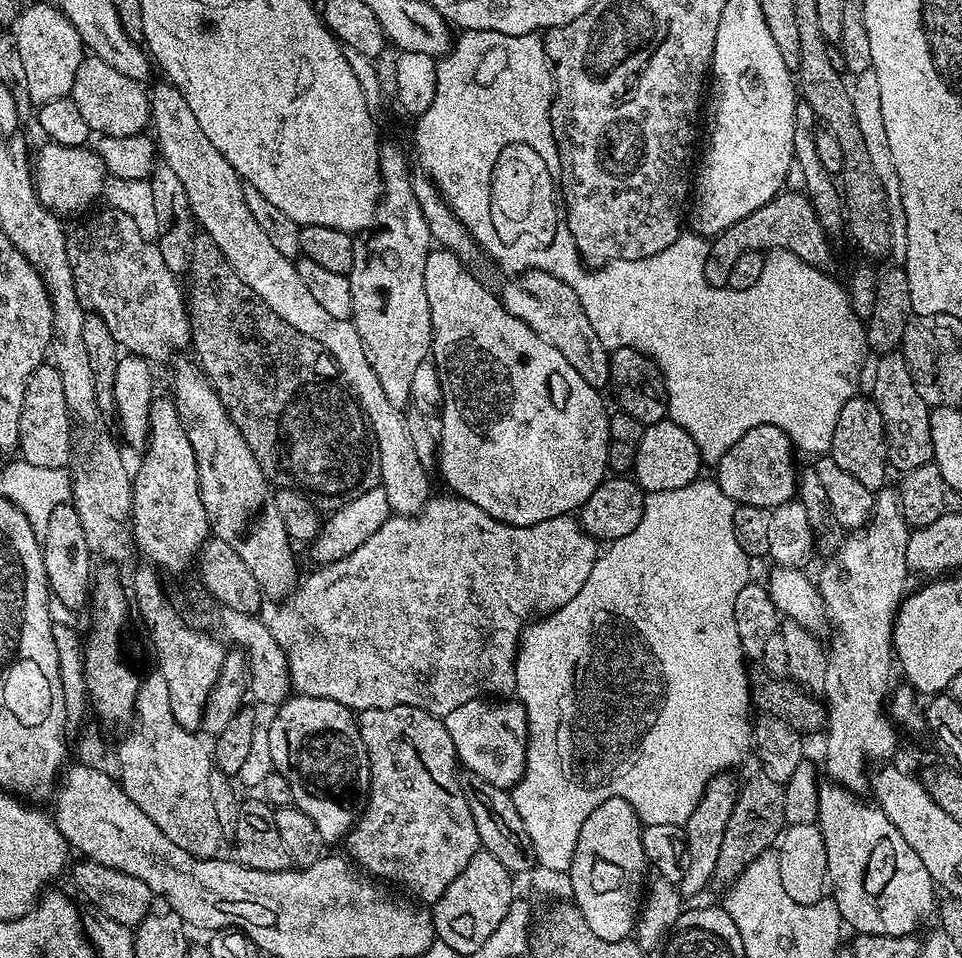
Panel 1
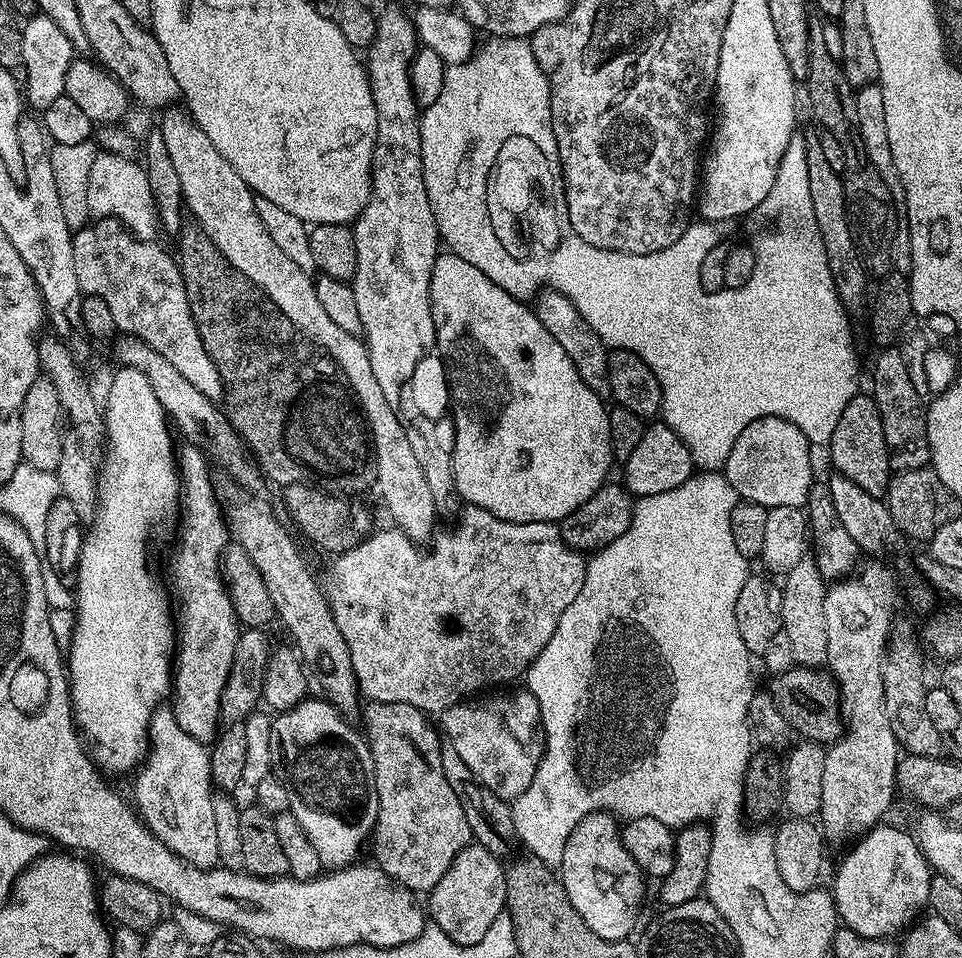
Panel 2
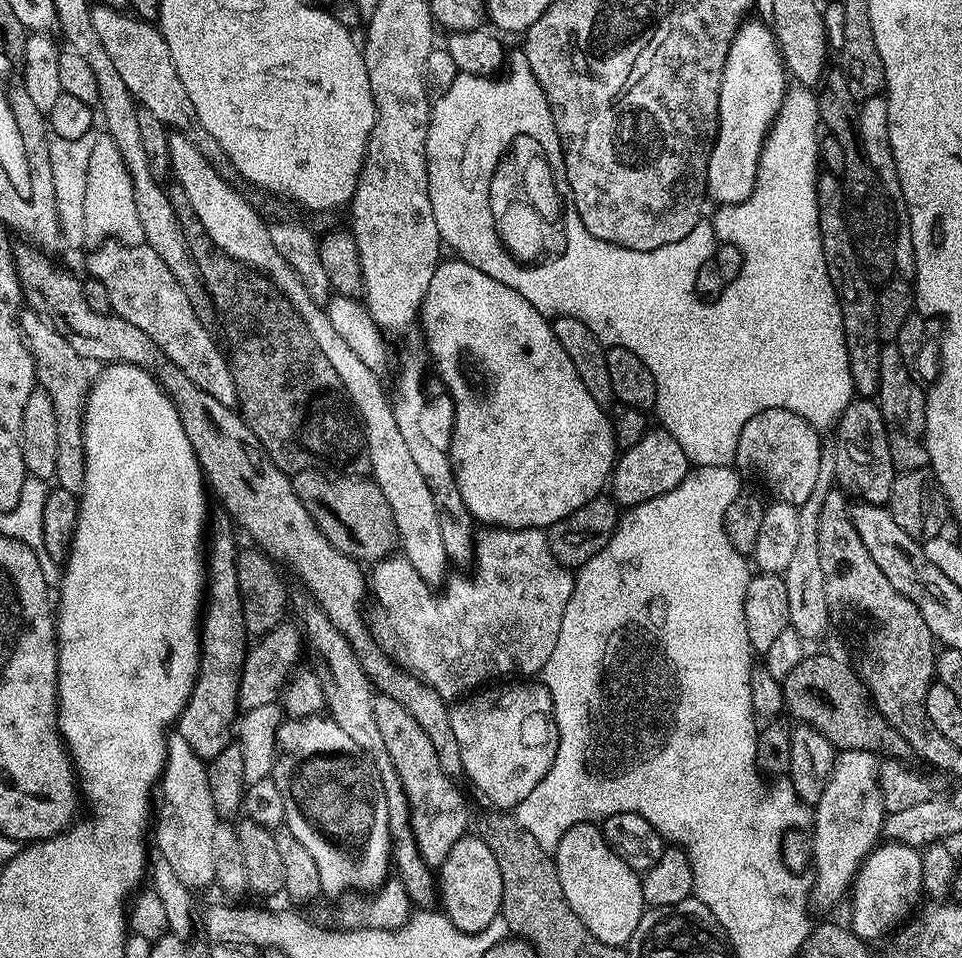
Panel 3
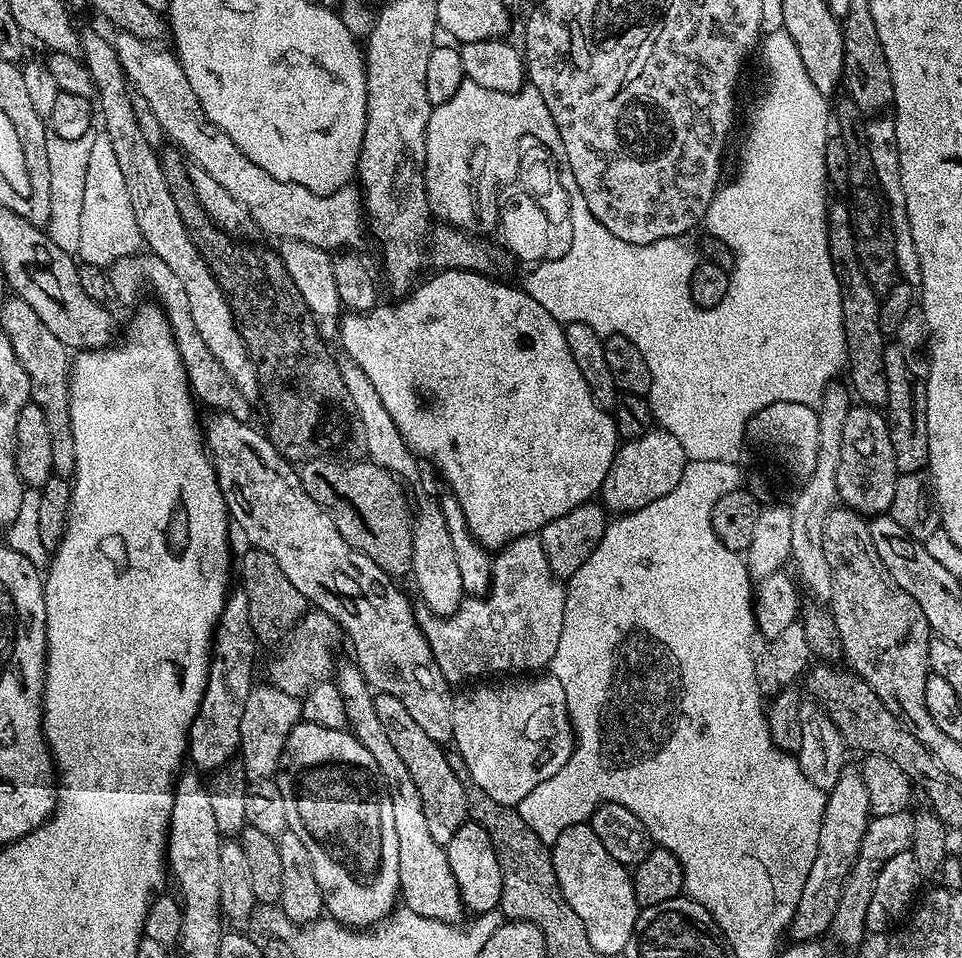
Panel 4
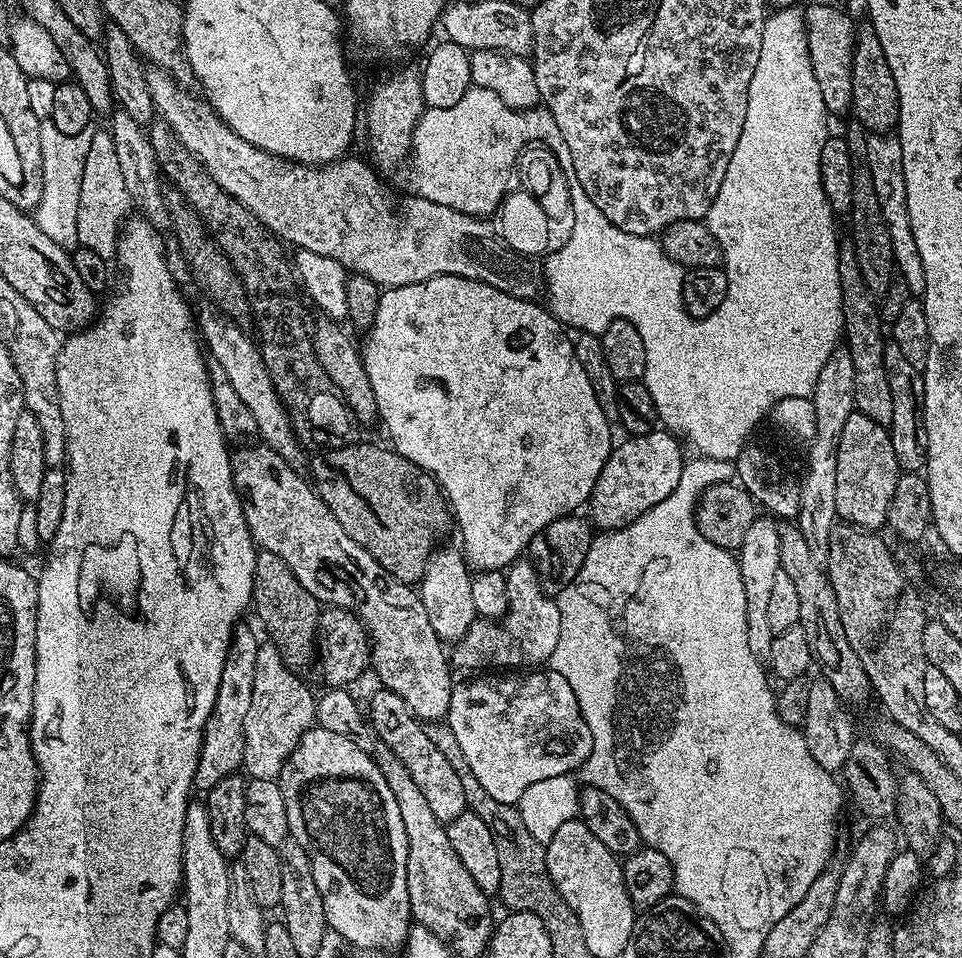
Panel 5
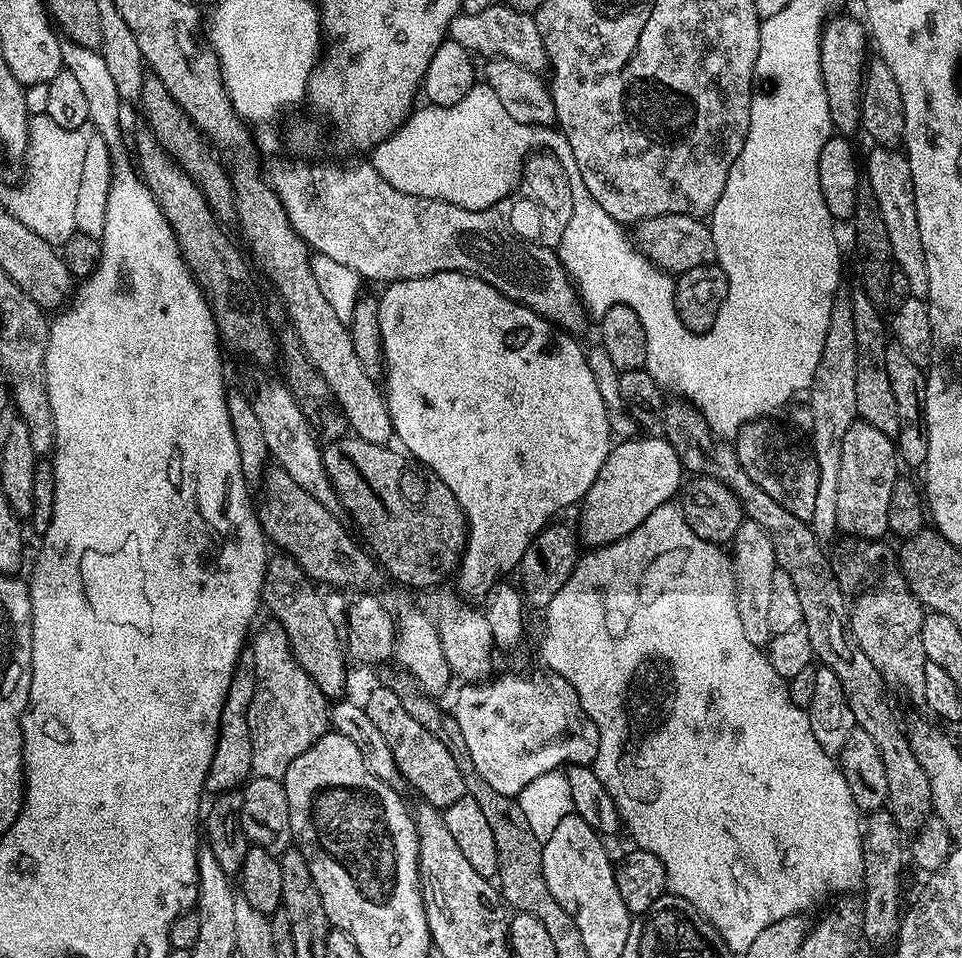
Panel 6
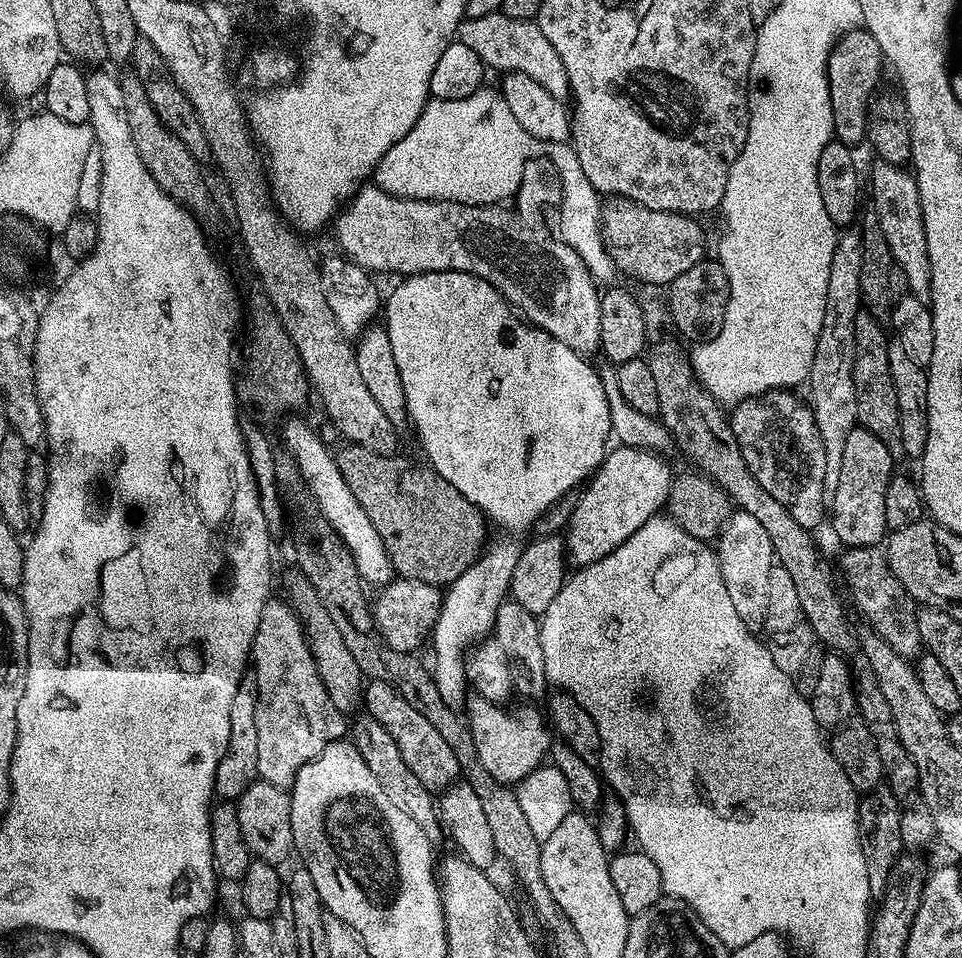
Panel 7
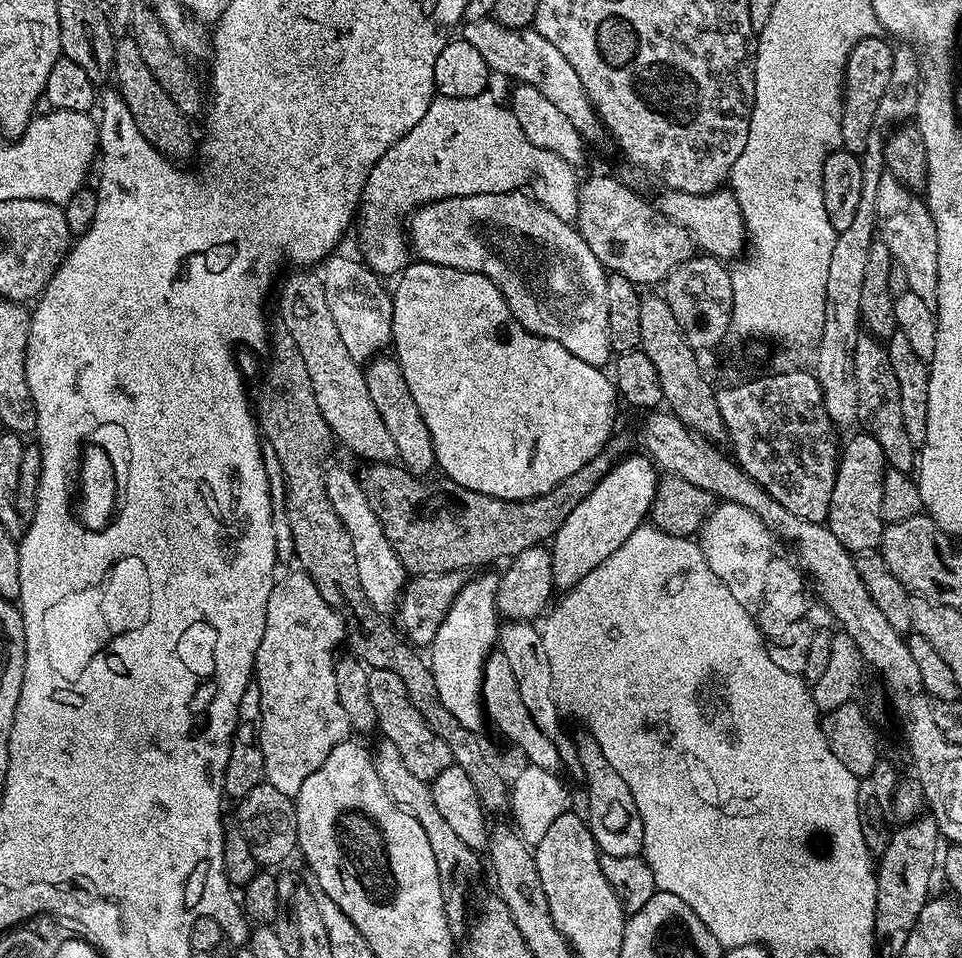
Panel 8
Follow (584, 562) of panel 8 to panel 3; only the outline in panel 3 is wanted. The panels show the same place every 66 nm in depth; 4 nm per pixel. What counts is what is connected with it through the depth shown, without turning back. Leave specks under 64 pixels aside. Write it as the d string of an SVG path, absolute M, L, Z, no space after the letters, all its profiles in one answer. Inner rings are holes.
M656 426L646 433L642 442L634 442L634 446L619 453L610 477L610 495L617 505L629 509L635 504L650 502L650 498L658 498L658 494L666 494L666 490L674 490L674 486L686 478L689 470L682 446L678 446L670 433Z

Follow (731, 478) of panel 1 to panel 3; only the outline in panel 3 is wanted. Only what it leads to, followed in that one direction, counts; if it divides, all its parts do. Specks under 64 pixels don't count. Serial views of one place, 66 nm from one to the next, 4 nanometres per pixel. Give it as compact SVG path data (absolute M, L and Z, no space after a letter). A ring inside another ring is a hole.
M768 408L762 414L750 418L750 422L746 422L746 426L742 426L742 434L738 438L735 467L744 474L753 472L773 492L776 500L785 500L787 504L797 506L805 504L810 498L810 494L814 494L814 490L818 486L818 470L822 455L820 436L821 433L818 429L810 426L810 422L806 422L806 418L802 418L790 410Z

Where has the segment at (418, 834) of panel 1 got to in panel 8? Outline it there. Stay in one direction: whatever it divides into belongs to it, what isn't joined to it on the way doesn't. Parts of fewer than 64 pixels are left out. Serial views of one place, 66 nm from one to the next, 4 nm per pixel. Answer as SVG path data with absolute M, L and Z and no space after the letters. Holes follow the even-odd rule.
M391 670L369 671L370 678L370 702L374 705L376 715L376 727L379 735L383 739L394 742L402 754L402 759L406 762L407 768L416 775L417 778L432 781L446 770L454 761L450 754L450 746L430 730L426 718L414 710L414 702L410 702L410 694L406 694L406 686L402 683L402 678L398 674L393 674Z

